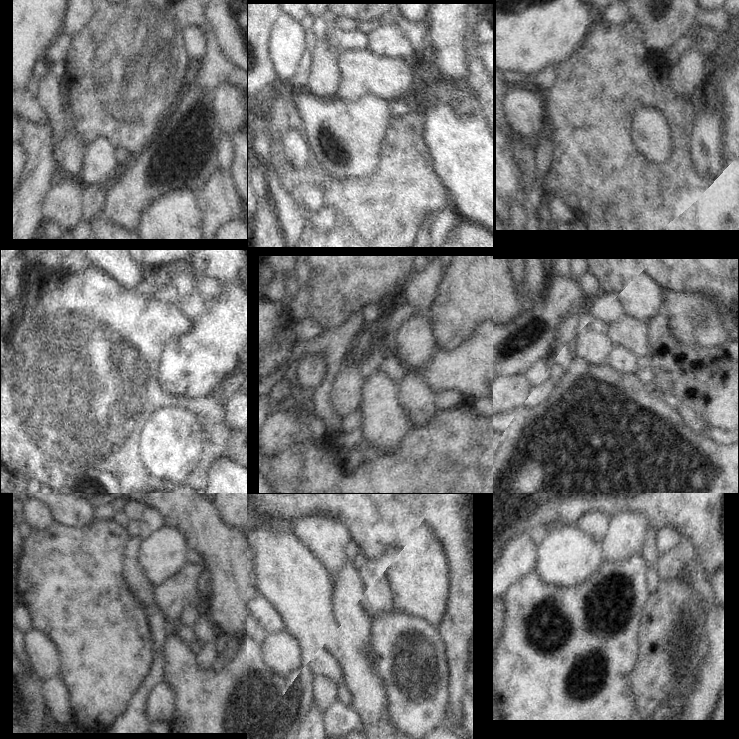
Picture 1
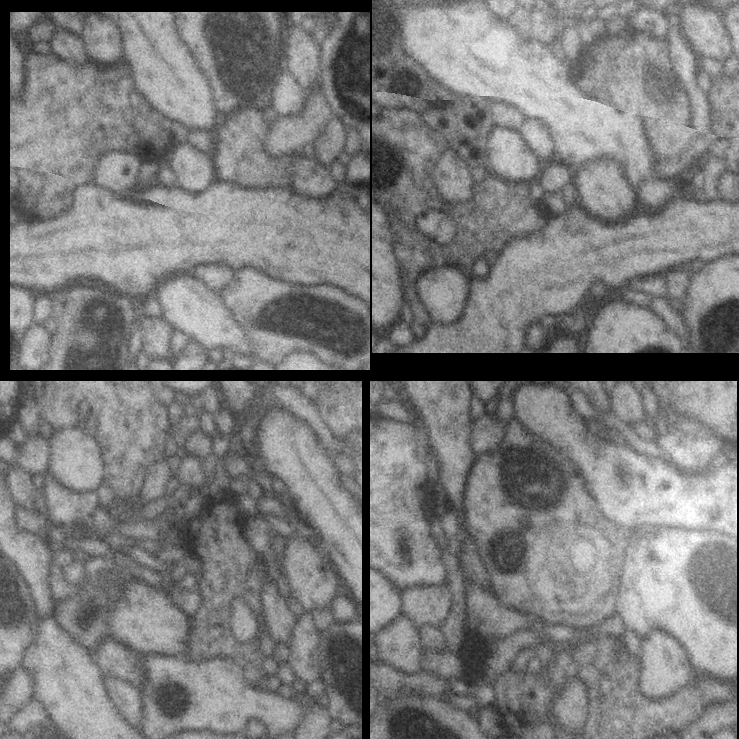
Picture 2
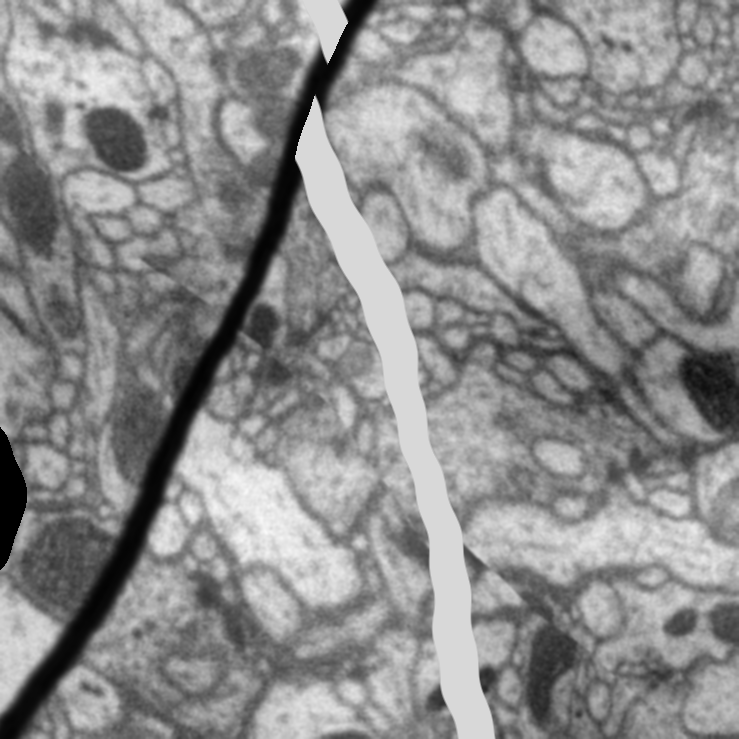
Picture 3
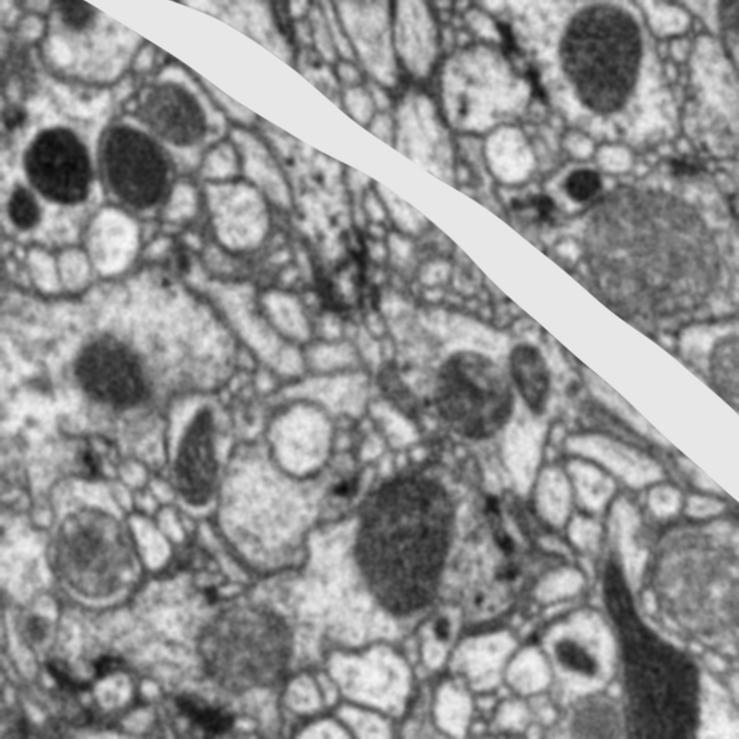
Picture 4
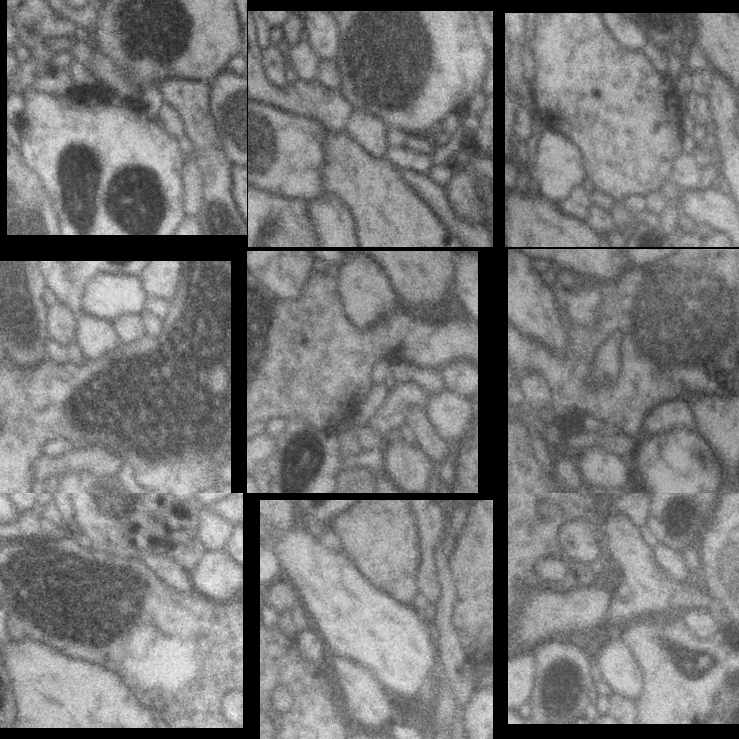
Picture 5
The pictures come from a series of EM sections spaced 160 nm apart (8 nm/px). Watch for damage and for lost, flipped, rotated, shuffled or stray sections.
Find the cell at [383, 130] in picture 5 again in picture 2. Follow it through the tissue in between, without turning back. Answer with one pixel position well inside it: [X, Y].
[627, 403]

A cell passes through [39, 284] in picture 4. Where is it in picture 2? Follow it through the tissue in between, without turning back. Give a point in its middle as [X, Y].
[399, 644]

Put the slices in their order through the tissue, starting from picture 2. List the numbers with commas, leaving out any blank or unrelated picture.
2, 3, 5, 1, 4

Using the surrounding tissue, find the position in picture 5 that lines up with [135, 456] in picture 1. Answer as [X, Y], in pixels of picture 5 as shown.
[612, 280]

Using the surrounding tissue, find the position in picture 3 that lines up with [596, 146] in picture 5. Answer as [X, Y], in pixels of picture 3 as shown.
[599, 47]

